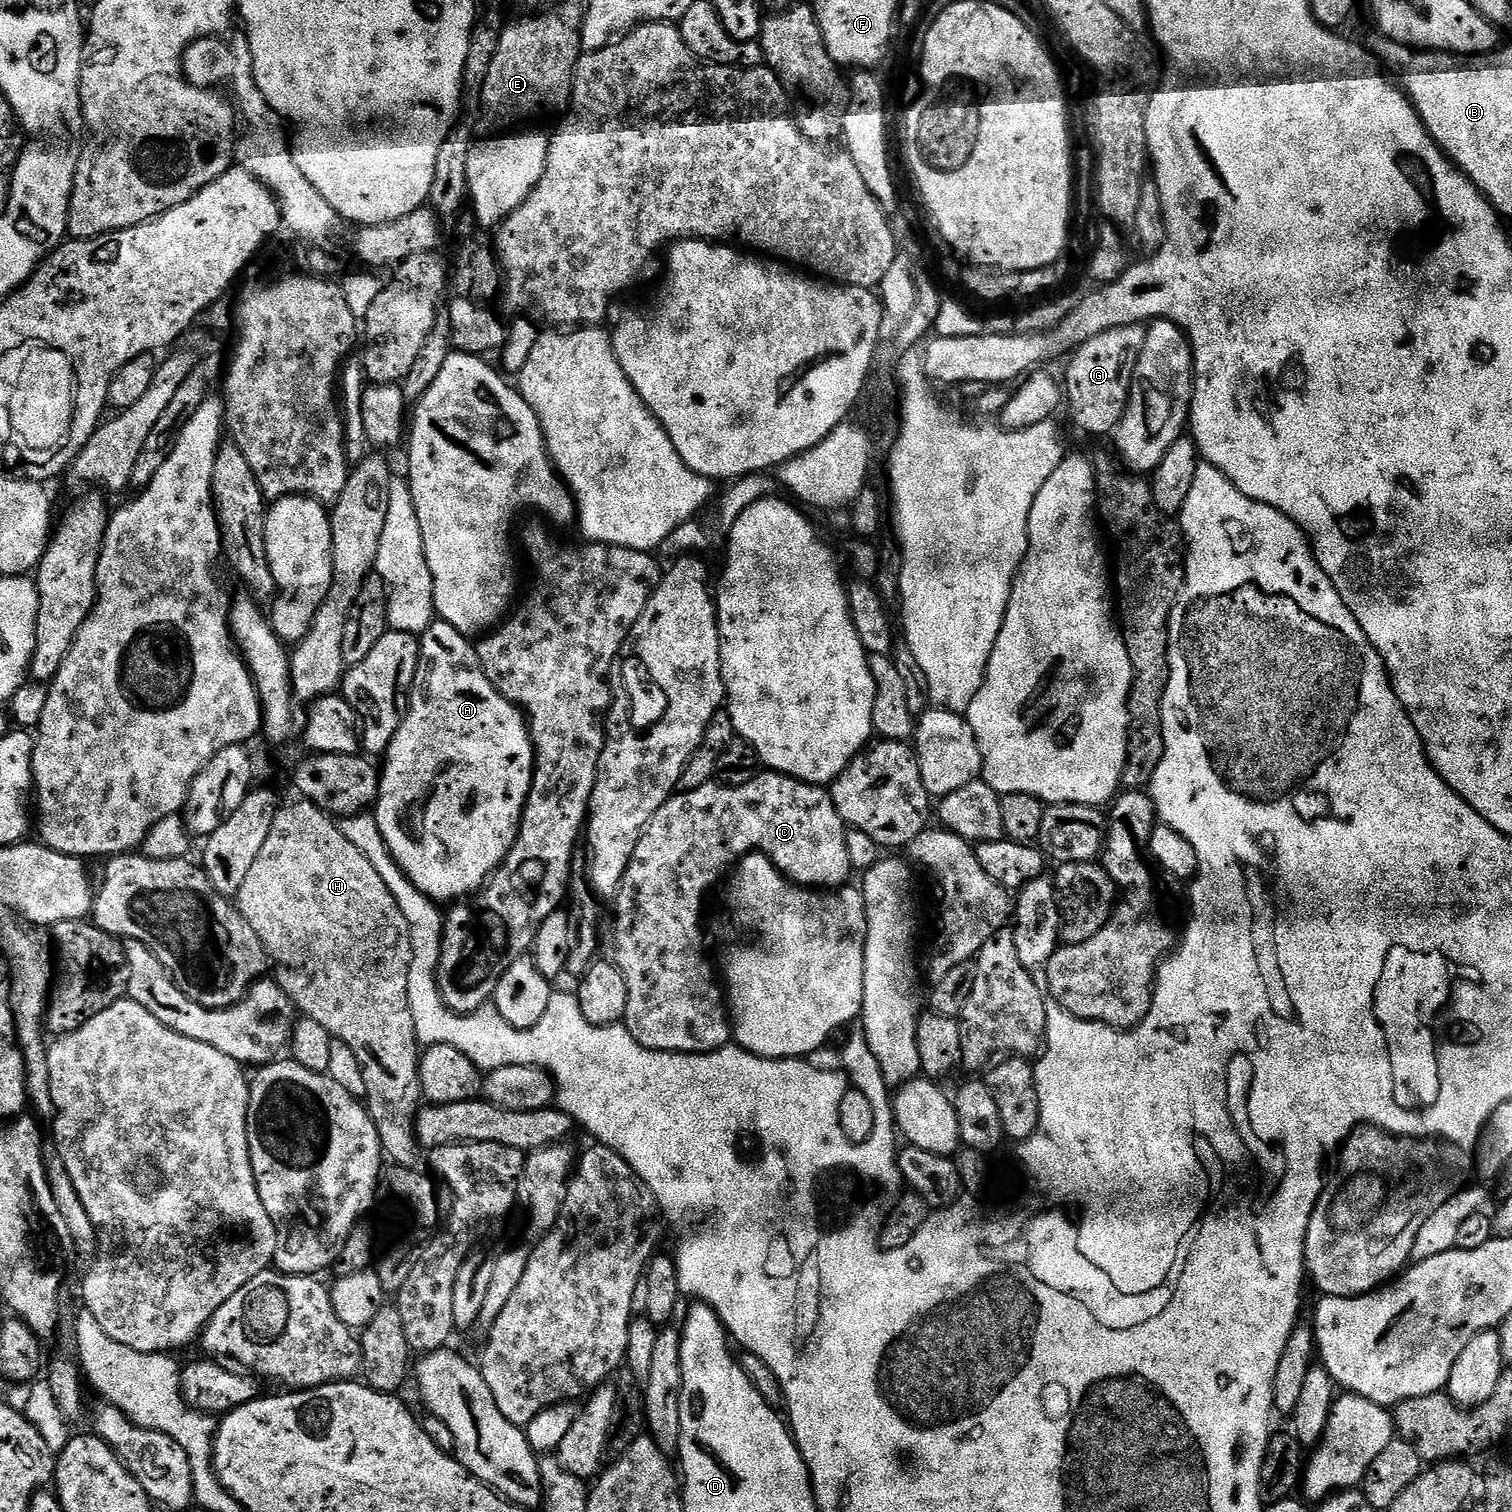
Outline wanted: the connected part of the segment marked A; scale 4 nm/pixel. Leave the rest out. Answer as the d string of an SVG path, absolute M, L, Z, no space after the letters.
M433 622L428 629L426 629L422 635L419 637L420 642L420 669L416 672L416 683L412 686L412 691L410 693L410 703L408 705L408 712L404 715L404 721L402 726L398 730L398 734L394 734L392 739L392 744L388 747L386 755L383 757L384 768L382 764L382 771L380 772L380 797L376 800L374 805L374 815L376 821L378 822L378 830L382 830L382 838L386 842L386 846L390 850L392 857L396 860L396 865L402 869L402 871L408 876L408 880L413 886L416 887L424 896L429 896L431 900L437 902L443 902L443 900L448 900L447 902L460 902L465 898L471 897L473 894L479 893L481 889L487 885L491 875L508 859L510 850L514 846L516 841L516 835L520 832L520 819L524 816L524 807L528 801L528 795L532 789L532 773L536 770L536 750L532 742L532 734L530 731L530 725L526 719L525 713L521 709L517 708L515 704L511 704L509 700L506 699L504 695L500 693L497 688L492 685L490 678L485 674L484 669L480 666L480 657L478 655L477 649L472 648L470 645L469 637L462 635L458 630L454 630L454 626L443 622Z

